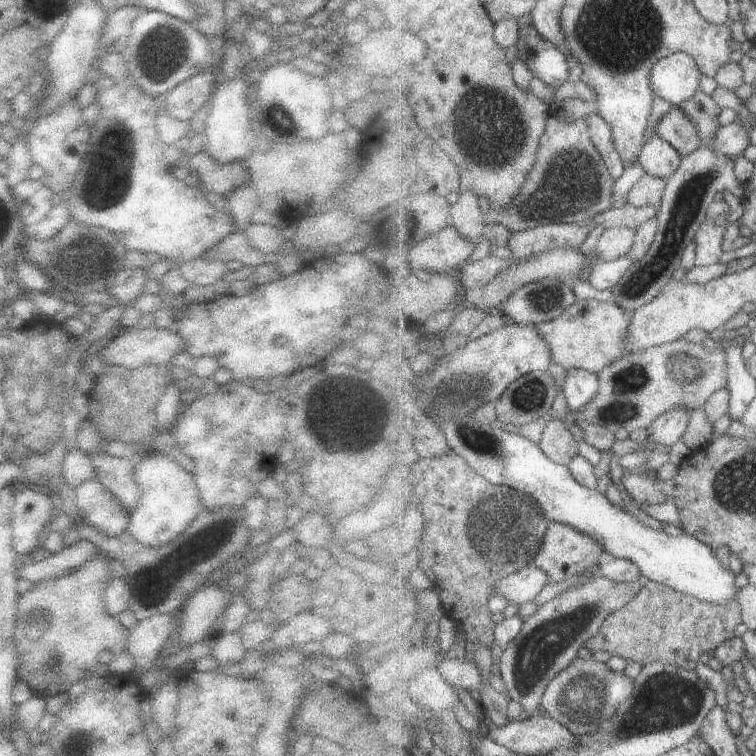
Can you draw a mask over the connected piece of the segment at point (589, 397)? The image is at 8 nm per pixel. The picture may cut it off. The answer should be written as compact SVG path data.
M579 368L567 369L563 390L574 413L588 408L600 389L599 373Z

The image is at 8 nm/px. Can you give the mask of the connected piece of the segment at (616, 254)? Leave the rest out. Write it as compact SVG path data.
M619 226L607 230L600 238L596 252L600 254L600 263L612 262L627 255L636 242L637 228Z

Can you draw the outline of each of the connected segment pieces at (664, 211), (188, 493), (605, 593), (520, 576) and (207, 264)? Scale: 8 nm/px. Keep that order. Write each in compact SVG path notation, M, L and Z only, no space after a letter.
M702 89L692 100L687 100L681 106L682 110L700 128L702 146L687 156L681 168L669 178L670 184L667 186L658 214L660 230L654 246L644 258L634 262L630 270L612 287L612 292L614 292L612 302L622 306L624 310L635 312L654 302L664 292L664 288L670 284L670 281L677 277L677 271L682 266L684 252L692 244L692 240L696 239L702 224L709 218L708 210L710 210L718 192L731 192L741 200L746 194L746 184L740 182L740 178L736 176L736 170L734 170L735 160L728 158L729 156L720 156L714 150L714 140L722 126L720 116L724 109L720 108L720 104L714 100L714 96L710 96Z
M145 451L135 456L138 462L136 466L136 482L140 486L142 498L136 510L129 514L130 526L128 529L138 542L146 546L166 546L172 540L176 540L186 528L198 518L200 514L200 492L196 488L194 474L188 474L182 470L172 458L162 456L160 452L156 456L146 456Z
M596 574L594 578L587 580L586 584L582 584L582 586L574 585L566 592L562 592L562 594L547 602L538 612L532 615L530 620L524 623L518 638L510 642L508 648L503 650L499 672L501 678L506 681L508 688L510 688L510 698L524 704L526 712L530 715L541 712L543 708L542 701L550 683L561 672L564 672L574 660L586 652L586 644L602 630L608 616L630 604L642 592L644 587L638 581L622 583L602 574Z
M525 566L524 570L502 578L496 586L496 596L505 598L509 605L522 606L532 602L549 583L548 572L537 566Z
M190 260L181 263L178 266L180 274L189 285L196 284L197 286L212 287L216 282L220 282L226 278L226 264L222 260Z

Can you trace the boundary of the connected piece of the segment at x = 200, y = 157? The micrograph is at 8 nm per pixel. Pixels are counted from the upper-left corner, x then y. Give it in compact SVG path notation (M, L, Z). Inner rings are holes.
M204 152L196 154L190 160L190 170L198 172L200 180L204 182L204 186L208 190L212 186L214 192L226 196L226 199L234 188L238 188L238 186L242 186L242 184L246 184L250 180L248 178L248 168L242 162L234 162L234 164L232 162L230 164L212 162L208 158L208 154L204 154Z

